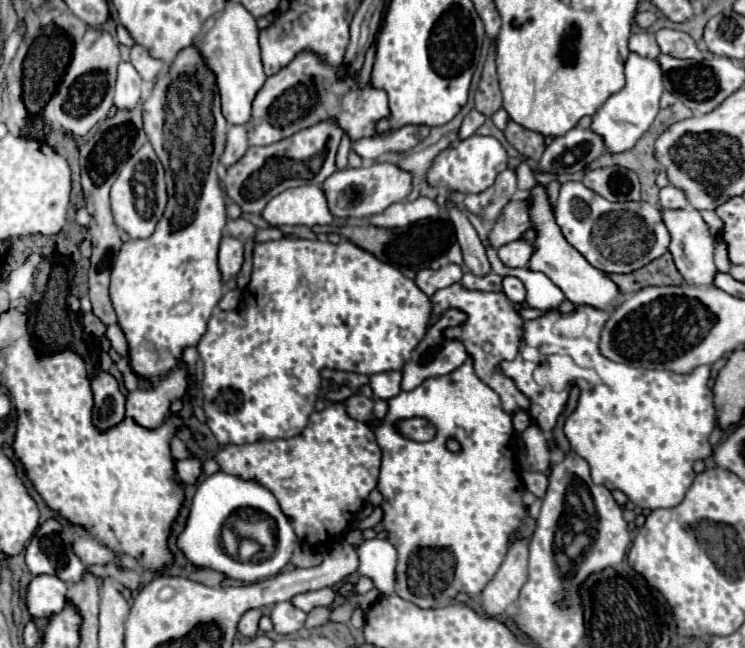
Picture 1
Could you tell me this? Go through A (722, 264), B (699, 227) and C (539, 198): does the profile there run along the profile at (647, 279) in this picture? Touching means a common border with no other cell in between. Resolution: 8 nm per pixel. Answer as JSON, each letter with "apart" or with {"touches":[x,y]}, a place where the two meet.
{"A":"apart","B":{"touches":[674,263]},"C":{"touches":[616,284]}}

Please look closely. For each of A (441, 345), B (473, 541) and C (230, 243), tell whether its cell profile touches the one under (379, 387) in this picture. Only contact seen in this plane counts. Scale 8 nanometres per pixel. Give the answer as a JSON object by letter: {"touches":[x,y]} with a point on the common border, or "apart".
{"A":{"touches":[401,381]},"B":{"touches":[394,396]},"C":"apart"}

